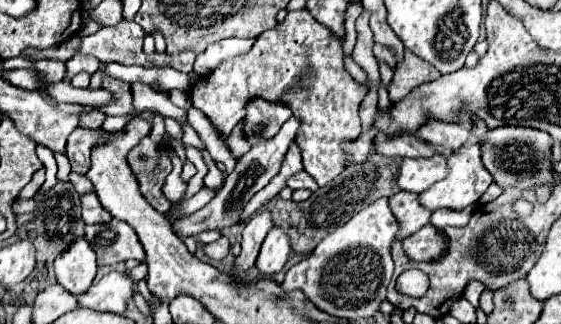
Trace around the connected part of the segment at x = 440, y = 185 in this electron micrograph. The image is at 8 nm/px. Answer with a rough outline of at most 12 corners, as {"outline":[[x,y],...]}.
{"outline":[[478,145],[448,157],[448,175],[418,201],[428,211],[476,203],[492,177]]}

